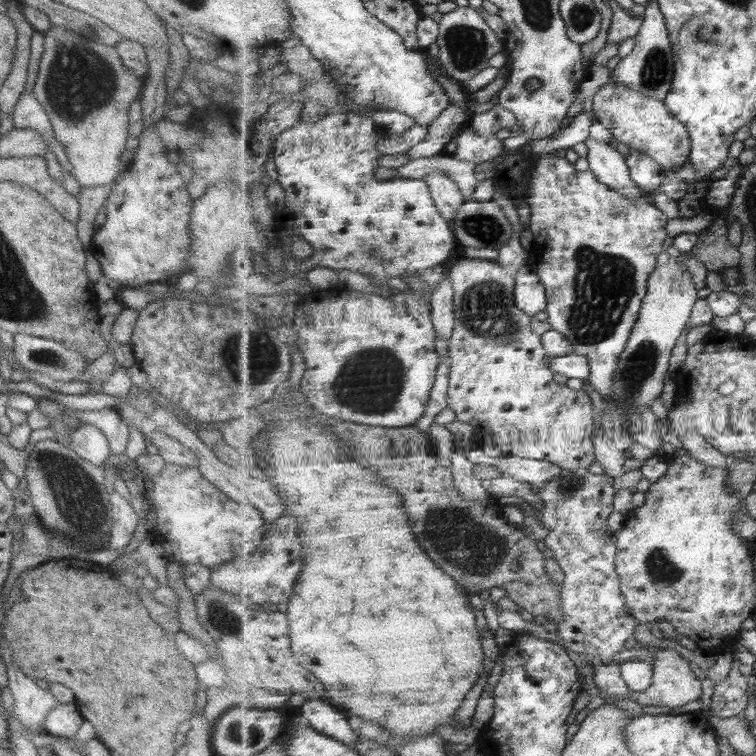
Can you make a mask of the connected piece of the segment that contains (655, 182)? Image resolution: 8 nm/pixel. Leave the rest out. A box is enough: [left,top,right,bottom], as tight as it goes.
[627,150,666,193]

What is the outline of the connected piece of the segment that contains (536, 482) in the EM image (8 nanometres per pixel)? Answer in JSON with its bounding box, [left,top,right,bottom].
[487,456,565,487]

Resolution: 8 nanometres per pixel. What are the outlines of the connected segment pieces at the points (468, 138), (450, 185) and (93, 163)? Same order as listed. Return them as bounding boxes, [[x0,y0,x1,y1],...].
[[453,126,506,163],[424,170,468,224],[32,26,144,187]]

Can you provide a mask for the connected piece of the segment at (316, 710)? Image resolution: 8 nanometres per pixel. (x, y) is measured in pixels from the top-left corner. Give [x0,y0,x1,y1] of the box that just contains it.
[301,698,361,745]

